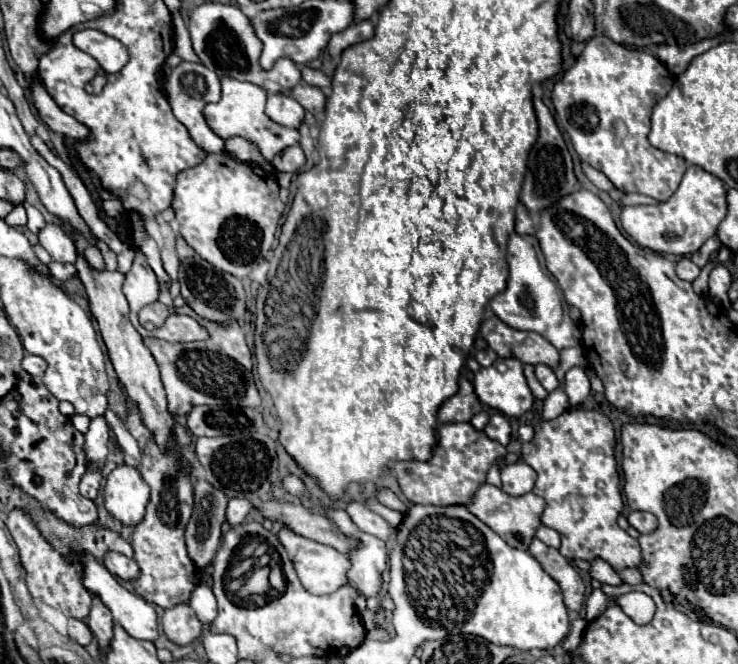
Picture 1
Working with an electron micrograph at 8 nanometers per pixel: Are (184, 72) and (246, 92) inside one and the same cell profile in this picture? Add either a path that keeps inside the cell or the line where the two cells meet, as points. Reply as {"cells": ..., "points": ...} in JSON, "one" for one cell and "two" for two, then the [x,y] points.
{"cells":"two","points":[[220,78],[221,100],[205,105],[203,117],[211,131],[221,137],[224,142]]}

